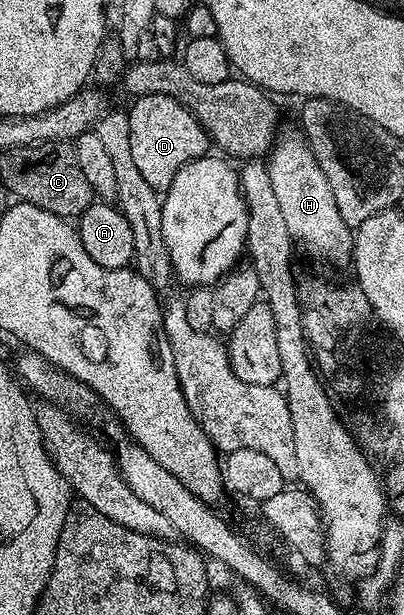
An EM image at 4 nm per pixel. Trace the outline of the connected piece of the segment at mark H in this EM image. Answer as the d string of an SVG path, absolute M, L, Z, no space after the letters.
M281 134L266 156L270 183L278 197L283 220L293 240L299 246L300 243L304 246L306 254L316 259L325 259L328 263L347 264L352 257L353 228L342 221L338 205L334 202L334 193L330 189L330 181L326 181L326 173L322 173L322 165L318 165L314 153L308 148L307 139L303 134L295 134Z

